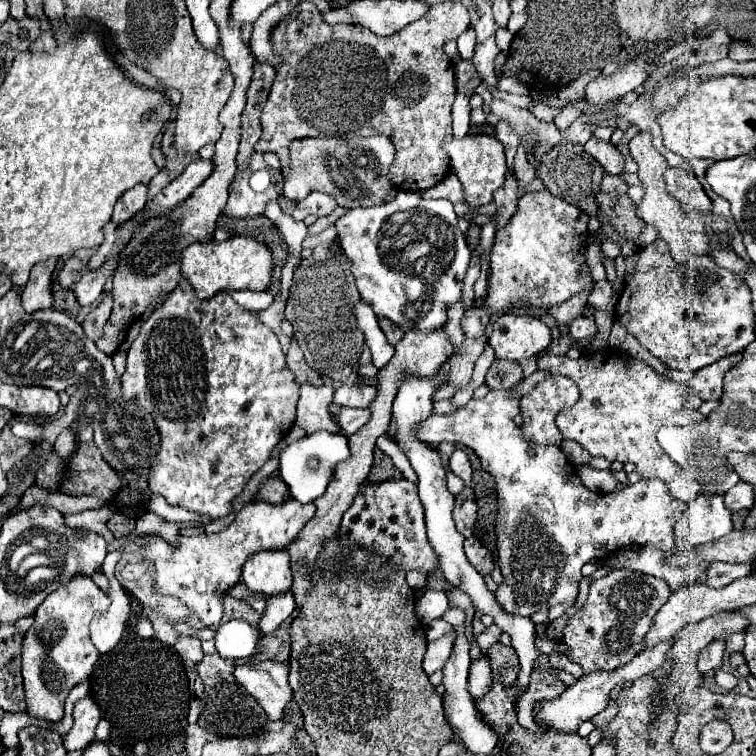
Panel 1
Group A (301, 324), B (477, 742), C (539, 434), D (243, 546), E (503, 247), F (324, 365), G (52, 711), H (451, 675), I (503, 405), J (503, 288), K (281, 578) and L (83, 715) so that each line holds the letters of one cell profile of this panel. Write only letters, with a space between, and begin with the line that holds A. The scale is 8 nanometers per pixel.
A F
B H
C
D
E J
G
I
K
L

